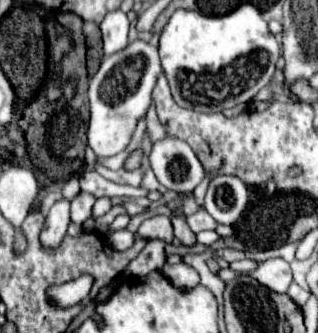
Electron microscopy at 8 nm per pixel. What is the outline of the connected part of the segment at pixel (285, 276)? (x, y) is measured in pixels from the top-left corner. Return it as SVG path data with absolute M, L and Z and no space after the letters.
M270 258L266 262L262 262L256 270L250 272L252 278L256 278L262 286L274 290L274 292L286 292L290 282L292 282L292 272L290 272L290 264L282 258Z

